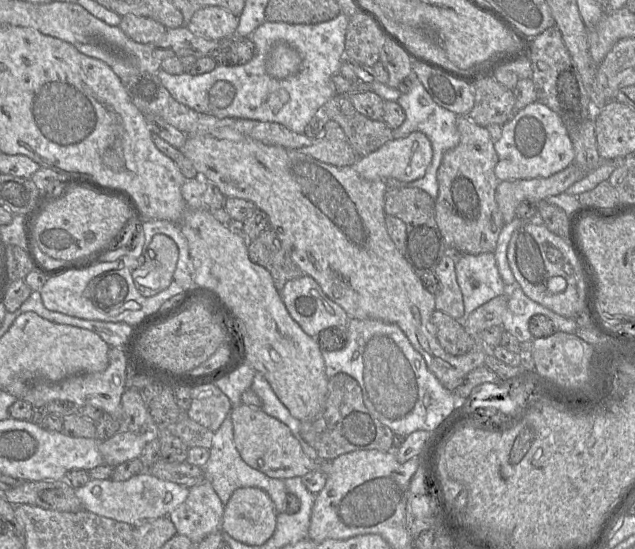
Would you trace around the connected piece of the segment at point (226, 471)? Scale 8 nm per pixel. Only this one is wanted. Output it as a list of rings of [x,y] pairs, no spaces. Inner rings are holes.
[[[230,414],[226,416],[219,429],[214,433],[210,456],[204,467],[206,479],[224,505],[229,501],[232,493],[238,488],[256,487],[265,491],[272,499],[276,512],[285,513],[287,510],[287,490],[282,479],[271,478],[264,473],[250,467],[241,458],[233,437],[233,423]]]

